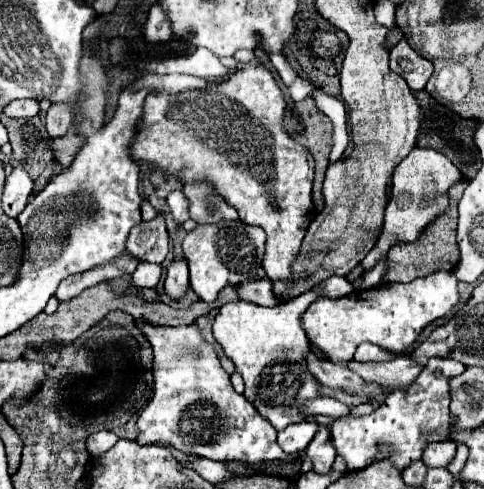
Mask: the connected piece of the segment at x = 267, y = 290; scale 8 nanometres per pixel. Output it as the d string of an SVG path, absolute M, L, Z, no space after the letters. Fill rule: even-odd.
M252 280L244 282L238 286L238 296L240 300L258 304L258 306L276 306L280 296L272 292L272 282L270 280Z

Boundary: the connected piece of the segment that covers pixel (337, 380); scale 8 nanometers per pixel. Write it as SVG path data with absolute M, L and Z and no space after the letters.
M308 352L304 356L304 360L306 360L312 376L316 376L324 386L340 388L340 390L348 390L348 392L360 392L360 388L366 384L350 368L340 366L340 364L332 364L326 358L318 358L314 352Z

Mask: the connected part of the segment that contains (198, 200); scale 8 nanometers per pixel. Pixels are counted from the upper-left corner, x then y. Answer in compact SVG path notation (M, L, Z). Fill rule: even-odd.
M208 180L184 182L182 192L190 202L190 218L198 224L210 224L216 220L236 220L238 212L226 200L216 194L214 186Z

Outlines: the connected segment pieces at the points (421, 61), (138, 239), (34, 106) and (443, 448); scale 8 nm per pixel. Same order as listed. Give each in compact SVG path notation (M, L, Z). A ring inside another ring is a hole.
M402 38L390 52L390 68L400 74L412 90L424 90L432 76L432 62L416 54L406 38Z
M158 214L150 222L136 224L136 228L130 230L126 250L144 262L158 262L158 264L164 262L170 250L164 216Z
M12 100L6 108L4 114L12 118L32 118L38 114L38 102L36 100Z
M434 442L424 448L422 462L428 468L446 468L456 454L456 442Z

